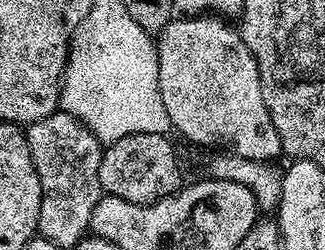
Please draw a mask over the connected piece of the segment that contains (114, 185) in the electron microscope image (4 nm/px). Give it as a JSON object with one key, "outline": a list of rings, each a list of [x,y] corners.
{"outline":[[[128,134],[105,145],[100,158],[100,186],[103,193],[137,204],[151,204],[165,196],[173,196],[183,187],[184,179],[170,138],[166,134]]]}

